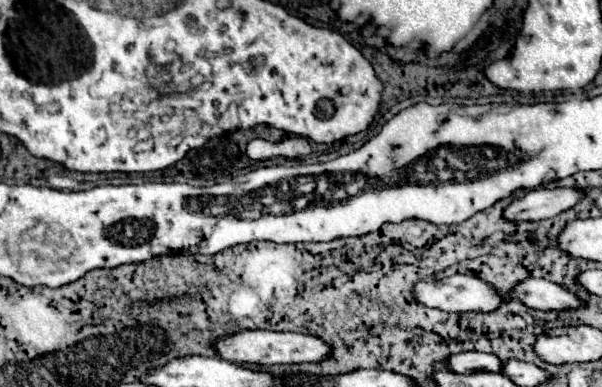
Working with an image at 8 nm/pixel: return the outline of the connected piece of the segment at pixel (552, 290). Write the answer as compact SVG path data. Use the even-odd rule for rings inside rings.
M532 277L524 279L512 287L510 295L530 309L544 309L544 311L548 309L562 311L580 305L576 295L546 279L532 279Z

